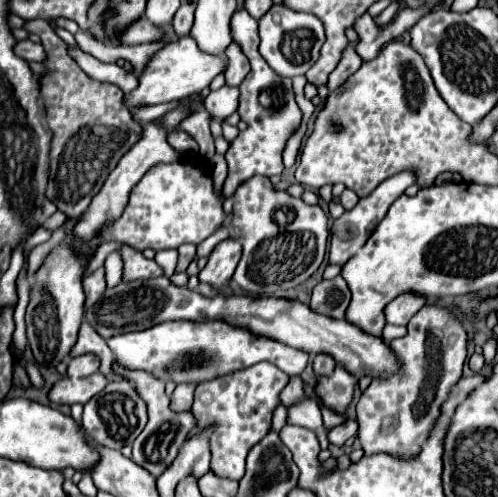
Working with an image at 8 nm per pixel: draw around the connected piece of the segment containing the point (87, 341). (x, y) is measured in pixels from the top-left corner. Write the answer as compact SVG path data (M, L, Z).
M86 321L82 323L80 327L80 335L78 335L78 341L70 353L70 357L76 357L76 355L84 355L84 353L94 353L102 359L102 373L108 373L110 365L112 365L112 357L114 353L110 351L110 347L106 345L106 341L92 329L92 325L88 325Z

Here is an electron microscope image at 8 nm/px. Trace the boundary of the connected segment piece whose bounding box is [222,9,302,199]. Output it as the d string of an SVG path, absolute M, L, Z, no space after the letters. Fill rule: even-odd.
M236 9L232 15L232 39L240 45L244 55L250 59L252 71L240 85L240 119L248 123L248 129L242 131L232 143L230 149L226 151L226 161L228 161L228 177L224 181L224 199L232 197L236 187L250 179L252 175L282 175L284 165L282 165L282 149L290 137L290 133L300 125L302 121L302 111L296 103L296 93L292 87L292 79L280 77L268 69L268 63L264 57L258 53L258 23L254 17L250 17L244 9Z

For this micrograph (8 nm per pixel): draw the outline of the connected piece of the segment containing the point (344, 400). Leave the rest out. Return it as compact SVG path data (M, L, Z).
M336 365L334 371L328 373L328 377L318 377L314 391L324 407L344 415L354 397L356 385L356 377L352 377L348 369L340 369L340 365Z

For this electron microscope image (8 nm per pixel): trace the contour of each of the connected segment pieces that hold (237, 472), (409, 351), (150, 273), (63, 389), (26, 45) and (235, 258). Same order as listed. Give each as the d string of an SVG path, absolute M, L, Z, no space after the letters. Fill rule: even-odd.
M256 363L250 369L240 369L198 385L192 405L192 413L198 421L198 427L190 435L196 435L210 423L216 425L210 439L212 471L216 475L228 479L240 479L244 475L246 455L264 437L264 433L268 433L272 425L272 411L280 403L278 395L286 387L286 383L288 375L276 369L276 365Z
M426 303L408 323L408 333L400 339L394 339L390 343L392 353L396 353L396 359L400 361L400 373L396 377L384 377L374 383L362 393L356 413L358 413L358 439L364 447L366 455L372 453L394 453L394 455L414 455L420 451L422 443L428 437L428 431L438 419L440 405L448 397L450 387L462 377L462 365L468 355L468 333L458 317L452 315L448 307L440 307L434 303Z
M124 245L120 249L122 261L124 261L124 273L122 281L142 281L142 279L152 279L160 277L164 271L156 261L146 259L138 249L132 249L130 245Z
M94 373L94 375L82 377L82 379L62 377L48 391L48 399L56 405L74 405L74 403L84 405L96 393L100 393L106 385L108 385L108 379L102 373Z
M24 39L24 41L18 41L16 49L14 49L22 59L26 61L38 61L38 63L44 63L44 47L40 43L34 43L30 39Z
M226 239L218 243L216 249L210 253L206 267L198 273L198 279L212 285L218 293L232 295L232 273L236 271L240 255L242 245L238 241Z

